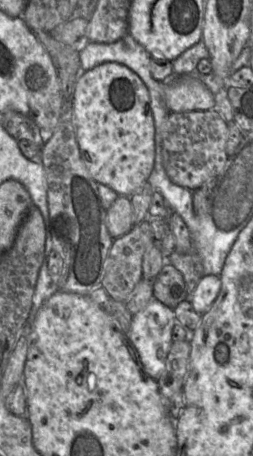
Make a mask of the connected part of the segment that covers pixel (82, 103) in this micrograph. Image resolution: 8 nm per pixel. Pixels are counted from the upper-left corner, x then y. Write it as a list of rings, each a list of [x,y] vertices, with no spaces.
[[[116,62],[82,70],[76,80],[72,106],[76,140],[91,177],[121,196],[131,196],[142,189],[155,159],[154,120],[149,92],[142,79]]]

